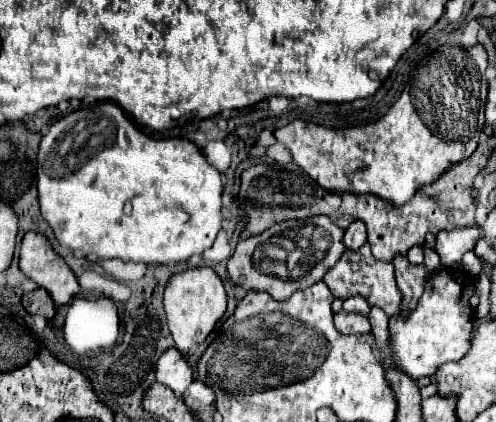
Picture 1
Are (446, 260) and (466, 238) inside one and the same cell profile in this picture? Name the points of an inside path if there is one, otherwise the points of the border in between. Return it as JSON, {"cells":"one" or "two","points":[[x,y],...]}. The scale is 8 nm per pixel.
{"cells":"one","points":[[453,248]]}

